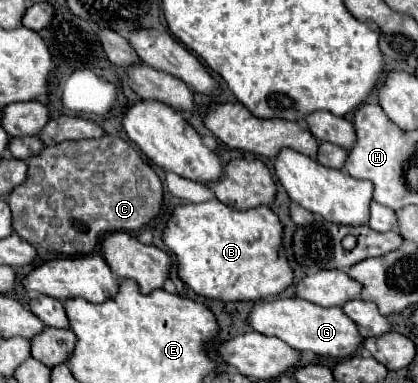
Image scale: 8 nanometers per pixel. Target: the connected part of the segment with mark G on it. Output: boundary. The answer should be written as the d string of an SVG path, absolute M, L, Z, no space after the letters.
M297 297L255 303L249 311L247 323L257 333L277 337L297 351L313 351L315 355L351 357L351 355L355 355L357 347L361 347L361 343L363 343L363 339L357 335L357 327L353 327L353 321L339 307L323 309L319 305L305 303Z

